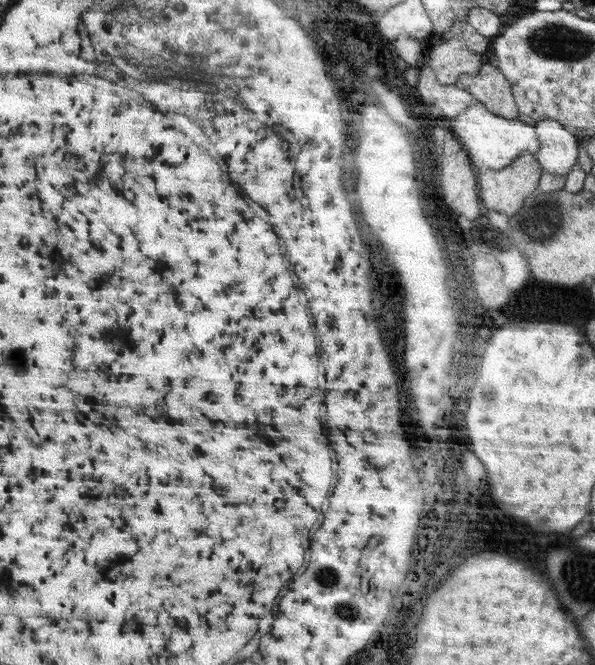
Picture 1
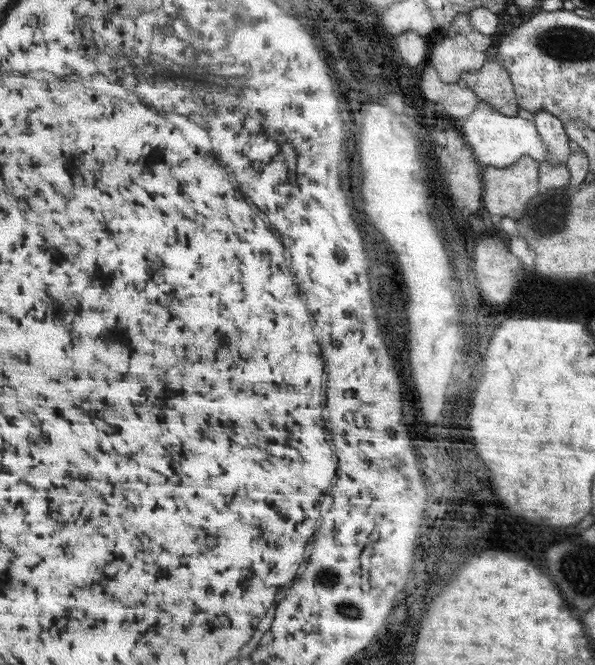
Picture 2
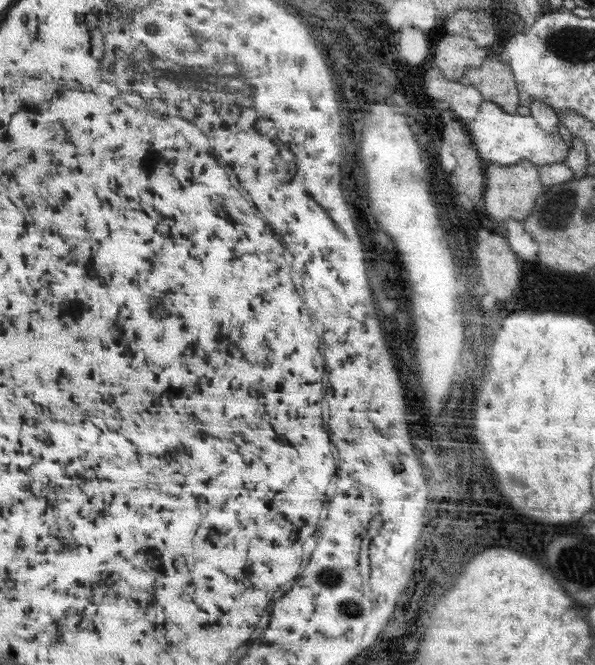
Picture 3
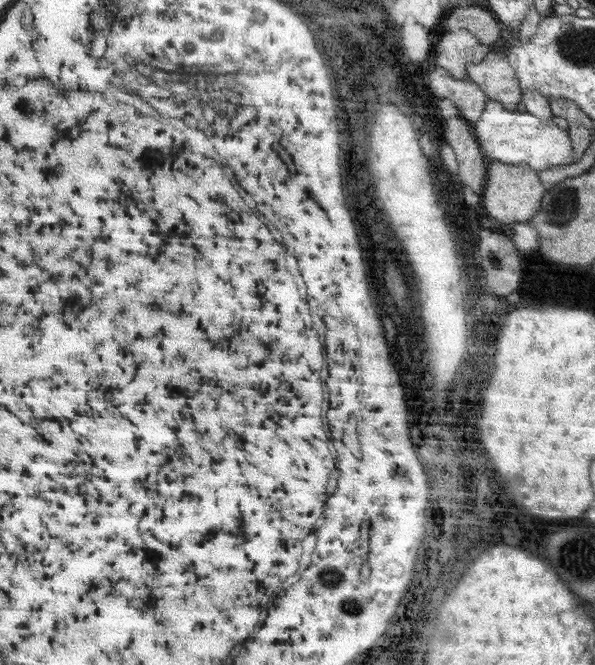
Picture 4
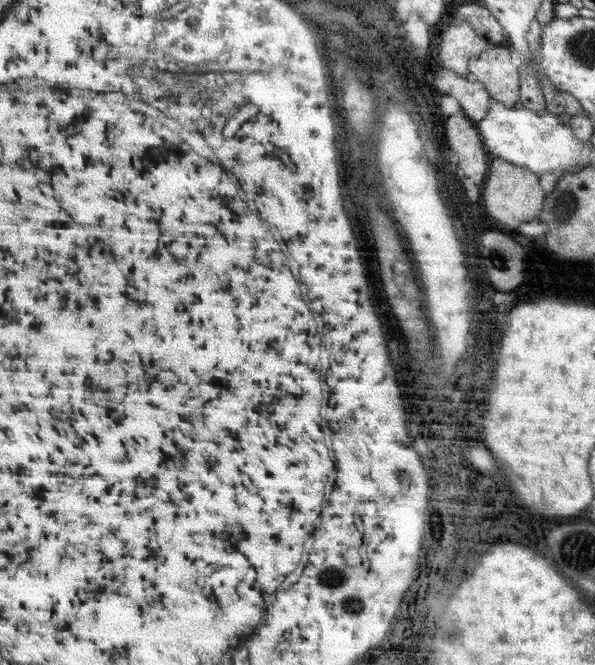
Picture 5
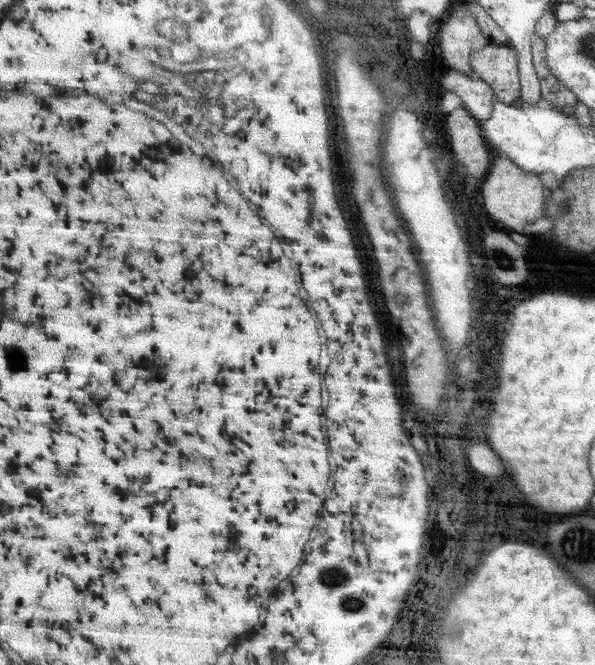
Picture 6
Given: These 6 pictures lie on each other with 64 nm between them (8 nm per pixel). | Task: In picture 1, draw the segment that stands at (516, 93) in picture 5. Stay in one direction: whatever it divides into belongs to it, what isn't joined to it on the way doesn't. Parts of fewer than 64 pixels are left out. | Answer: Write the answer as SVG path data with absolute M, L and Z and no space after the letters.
M492 60L484 61L478 74L463 75L455 85L466 89L477 102L484 104L495 116L510 121L519 120L519 108L515 102L511 81L500 72Z

